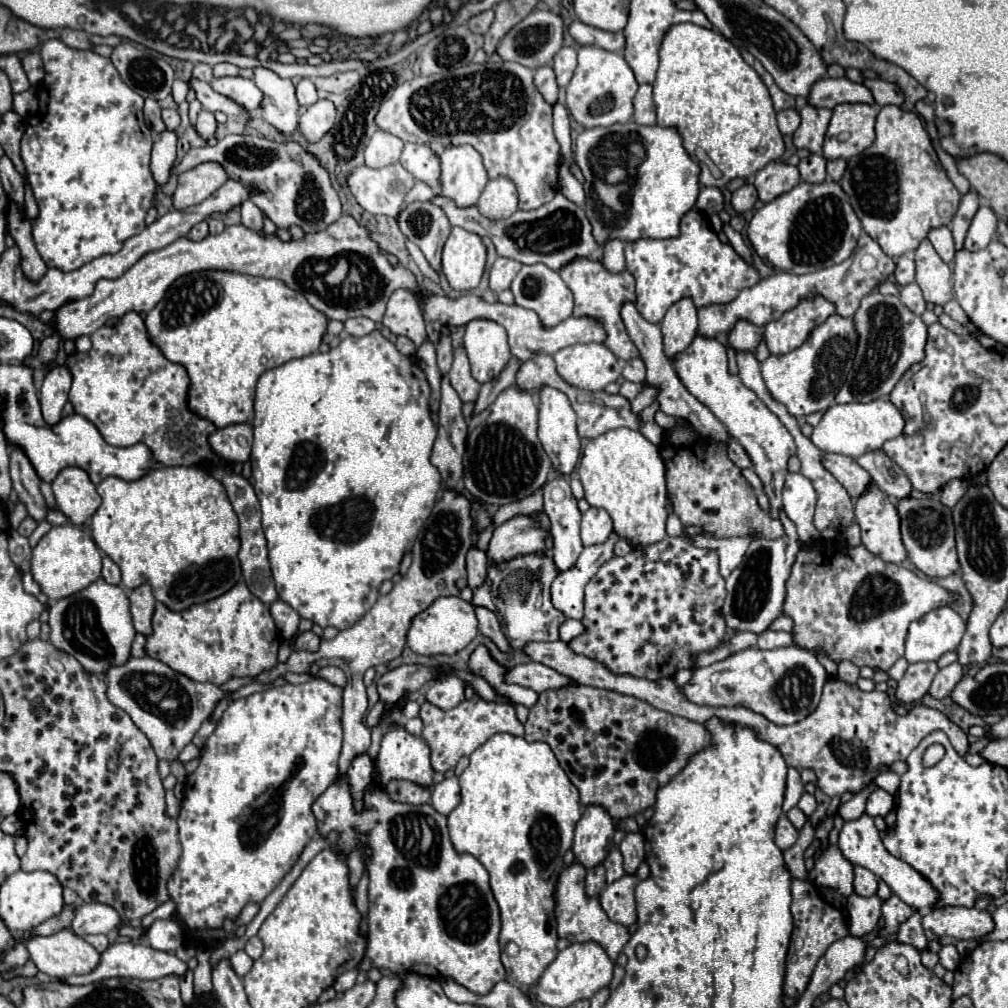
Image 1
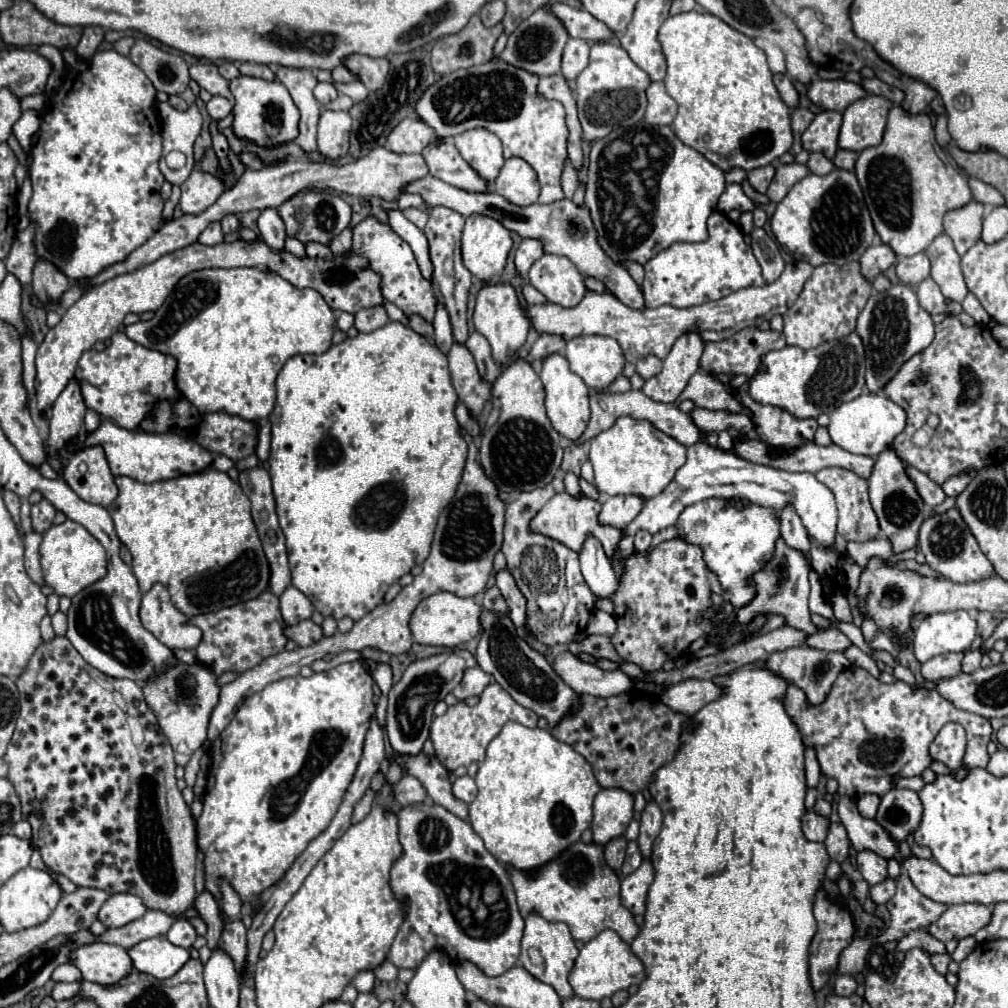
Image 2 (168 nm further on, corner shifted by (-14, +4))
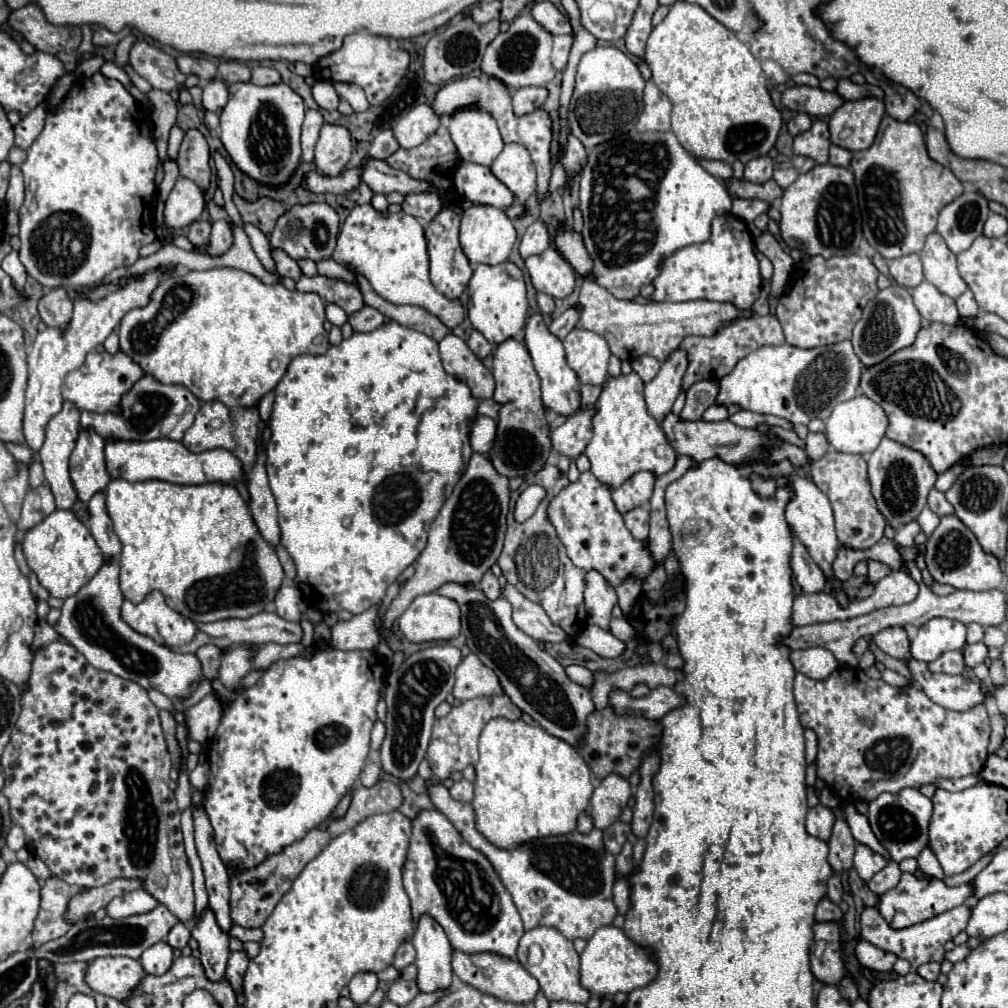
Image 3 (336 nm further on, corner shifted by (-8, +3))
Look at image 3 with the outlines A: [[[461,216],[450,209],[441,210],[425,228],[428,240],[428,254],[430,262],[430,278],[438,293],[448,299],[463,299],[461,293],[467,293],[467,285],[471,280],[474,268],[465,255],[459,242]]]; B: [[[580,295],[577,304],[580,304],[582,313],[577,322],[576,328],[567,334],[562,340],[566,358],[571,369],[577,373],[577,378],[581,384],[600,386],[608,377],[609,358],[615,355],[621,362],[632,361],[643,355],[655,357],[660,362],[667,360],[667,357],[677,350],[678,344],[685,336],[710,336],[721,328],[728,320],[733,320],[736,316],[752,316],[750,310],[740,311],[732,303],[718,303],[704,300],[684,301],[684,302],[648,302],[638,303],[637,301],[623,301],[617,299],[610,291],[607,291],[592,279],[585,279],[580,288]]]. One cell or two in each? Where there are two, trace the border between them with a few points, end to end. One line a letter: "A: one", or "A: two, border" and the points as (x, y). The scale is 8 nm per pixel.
A: one
B: two, border (576, 328), (586, 328), (599, 334), (605, 340), (612, 353)

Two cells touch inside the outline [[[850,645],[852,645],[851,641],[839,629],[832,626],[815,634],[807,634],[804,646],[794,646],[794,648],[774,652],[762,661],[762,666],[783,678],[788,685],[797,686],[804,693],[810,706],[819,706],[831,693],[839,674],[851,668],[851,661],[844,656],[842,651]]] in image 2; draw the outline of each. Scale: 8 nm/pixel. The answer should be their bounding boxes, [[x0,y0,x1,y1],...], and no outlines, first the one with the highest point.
[[804,626,852,652],[762,645,851,706]]

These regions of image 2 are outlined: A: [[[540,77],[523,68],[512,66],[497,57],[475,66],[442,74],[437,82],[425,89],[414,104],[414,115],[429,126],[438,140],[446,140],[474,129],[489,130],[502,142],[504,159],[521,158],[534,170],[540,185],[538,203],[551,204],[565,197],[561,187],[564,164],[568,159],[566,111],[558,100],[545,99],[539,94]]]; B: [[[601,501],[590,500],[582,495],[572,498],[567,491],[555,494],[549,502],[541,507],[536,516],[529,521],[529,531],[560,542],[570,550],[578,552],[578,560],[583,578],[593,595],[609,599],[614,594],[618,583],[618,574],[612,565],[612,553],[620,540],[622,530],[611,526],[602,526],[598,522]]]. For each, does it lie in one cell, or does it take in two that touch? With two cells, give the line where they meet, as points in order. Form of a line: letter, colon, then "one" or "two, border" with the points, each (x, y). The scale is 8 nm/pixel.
A: one
B: two, border (580, 553), (582, 542), (591, 534), (601, 544), (604, 552), (611, 559)

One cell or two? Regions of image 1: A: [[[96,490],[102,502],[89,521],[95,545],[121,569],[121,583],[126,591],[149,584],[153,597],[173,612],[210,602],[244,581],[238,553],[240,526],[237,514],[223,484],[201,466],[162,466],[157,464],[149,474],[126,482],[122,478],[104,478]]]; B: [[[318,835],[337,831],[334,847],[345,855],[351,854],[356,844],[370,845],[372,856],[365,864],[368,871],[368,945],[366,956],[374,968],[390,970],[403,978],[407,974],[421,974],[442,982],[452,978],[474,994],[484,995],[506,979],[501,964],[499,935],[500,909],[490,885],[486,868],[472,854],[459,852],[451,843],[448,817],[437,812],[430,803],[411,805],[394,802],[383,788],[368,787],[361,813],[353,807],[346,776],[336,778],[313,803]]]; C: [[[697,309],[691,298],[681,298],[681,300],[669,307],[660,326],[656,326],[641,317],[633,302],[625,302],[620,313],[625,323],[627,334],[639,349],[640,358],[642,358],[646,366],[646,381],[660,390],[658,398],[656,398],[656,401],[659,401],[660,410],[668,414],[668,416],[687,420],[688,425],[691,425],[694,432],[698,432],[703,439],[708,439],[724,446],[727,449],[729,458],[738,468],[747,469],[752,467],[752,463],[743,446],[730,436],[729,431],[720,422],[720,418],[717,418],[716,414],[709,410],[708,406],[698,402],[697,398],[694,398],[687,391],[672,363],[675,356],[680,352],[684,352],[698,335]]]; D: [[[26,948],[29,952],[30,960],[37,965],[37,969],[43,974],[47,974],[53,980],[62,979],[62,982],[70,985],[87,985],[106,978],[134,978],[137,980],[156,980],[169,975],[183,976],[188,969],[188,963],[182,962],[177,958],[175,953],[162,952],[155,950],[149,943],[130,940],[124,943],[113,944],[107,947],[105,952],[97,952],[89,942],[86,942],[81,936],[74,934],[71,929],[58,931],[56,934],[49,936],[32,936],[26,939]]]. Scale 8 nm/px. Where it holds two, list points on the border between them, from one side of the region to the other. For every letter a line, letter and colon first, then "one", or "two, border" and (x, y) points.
A: one
B: one
C: two, border (660, 326), (664, 354), (671, 361)
D: two, border (101, 953), (94, 969), (85, 974), (69, 975), (62, 979)

